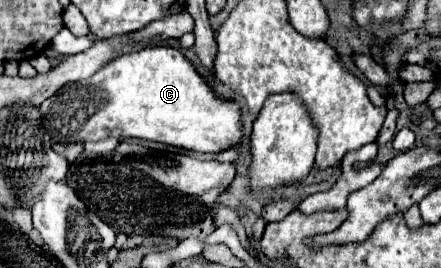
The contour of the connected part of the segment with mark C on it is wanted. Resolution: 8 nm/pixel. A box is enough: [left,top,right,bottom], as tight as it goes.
[40,46,244,154]

